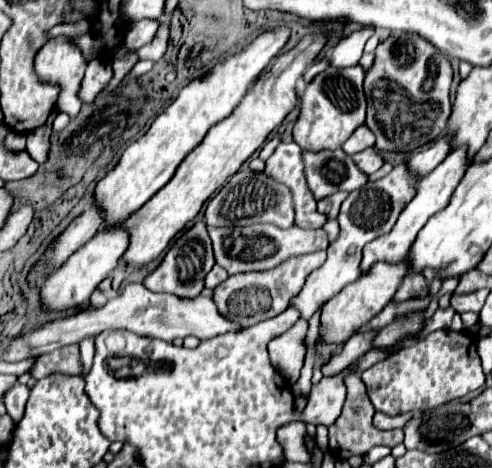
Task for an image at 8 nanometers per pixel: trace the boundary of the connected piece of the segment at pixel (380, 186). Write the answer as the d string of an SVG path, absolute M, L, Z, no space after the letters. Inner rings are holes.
M403 160L381 180L367 182L367 186L363 186L363 188L359 188L347 196L347 200L341 204L341 212L337 216L339 236L335 238L335 242L329 244L325 264L309 274L303 290L291 302L291 306L295 306L301 312L301 318L309 320L321 304L325 304L329 298L333 298L337 292L341 292L343 286L355 282L361 276L359 264L363 258L363 254L361 254L363 246L393 228L401 210L417 194L417 182L413 178L415 176L409 174L407 160Z

